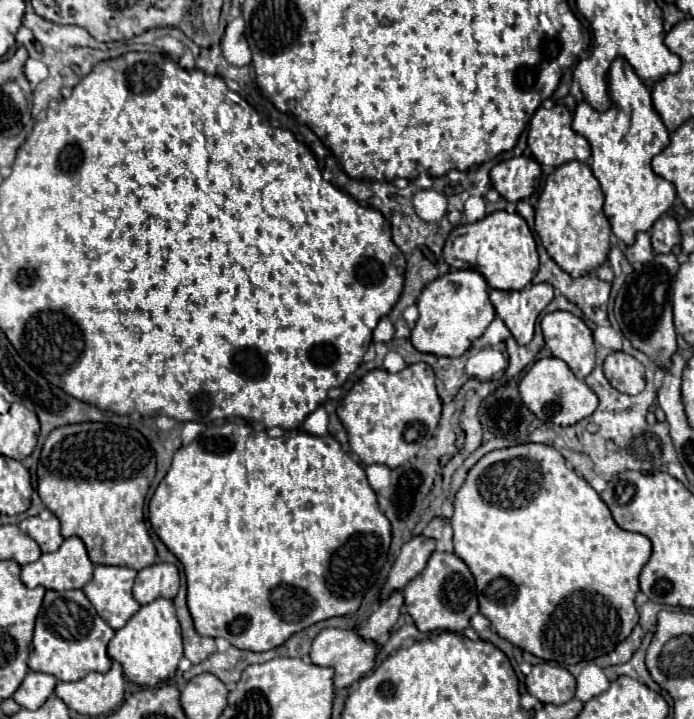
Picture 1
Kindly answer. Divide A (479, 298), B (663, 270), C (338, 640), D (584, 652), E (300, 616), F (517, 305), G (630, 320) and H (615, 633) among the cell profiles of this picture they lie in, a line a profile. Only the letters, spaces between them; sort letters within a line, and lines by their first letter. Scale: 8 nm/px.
A
B G
C
D H
E
F

